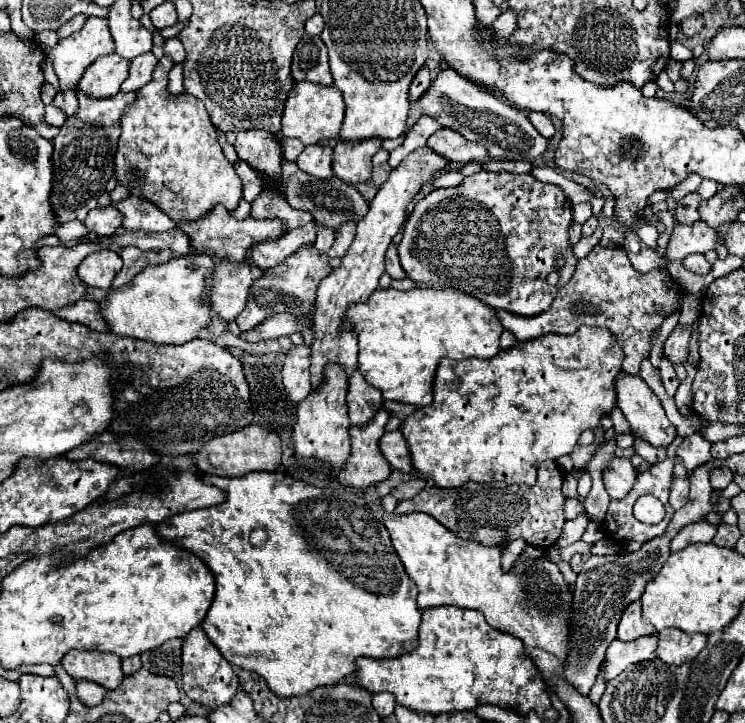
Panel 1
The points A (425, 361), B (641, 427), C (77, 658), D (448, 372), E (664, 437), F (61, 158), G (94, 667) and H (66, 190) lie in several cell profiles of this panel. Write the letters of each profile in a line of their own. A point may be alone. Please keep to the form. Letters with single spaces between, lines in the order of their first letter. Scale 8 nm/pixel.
A
B E
C G
D
F H

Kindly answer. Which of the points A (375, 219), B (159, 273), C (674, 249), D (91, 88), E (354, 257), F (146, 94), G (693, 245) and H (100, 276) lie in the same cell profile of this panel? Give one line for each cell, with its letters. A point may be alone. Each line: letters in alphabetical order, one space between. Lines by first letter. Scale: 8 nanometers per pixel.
A E
B
C G
D
F
H

